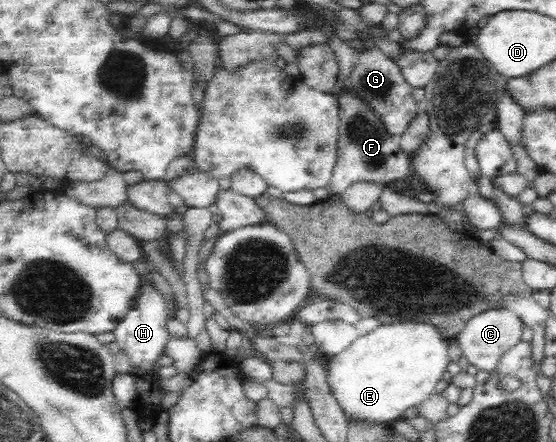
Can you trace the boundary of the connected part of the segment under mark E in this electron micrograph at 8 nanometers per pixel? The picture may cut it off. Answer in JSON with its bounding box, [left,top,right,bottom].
[326,323,451,425]

